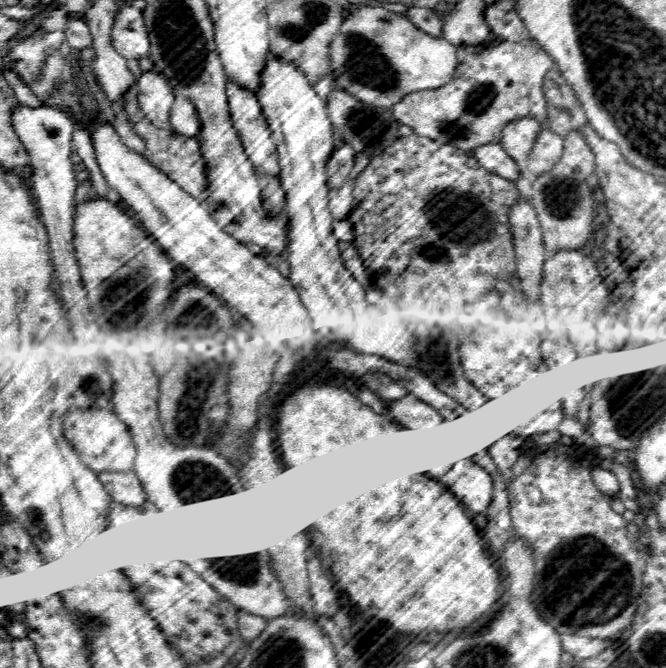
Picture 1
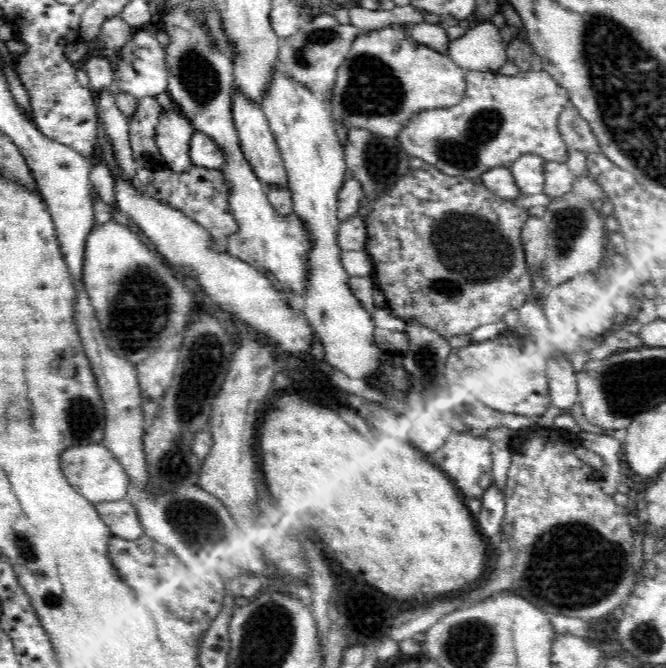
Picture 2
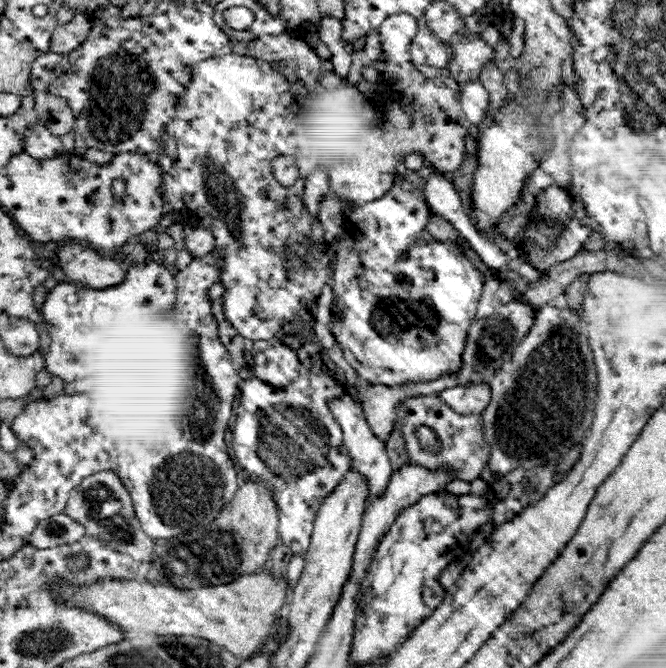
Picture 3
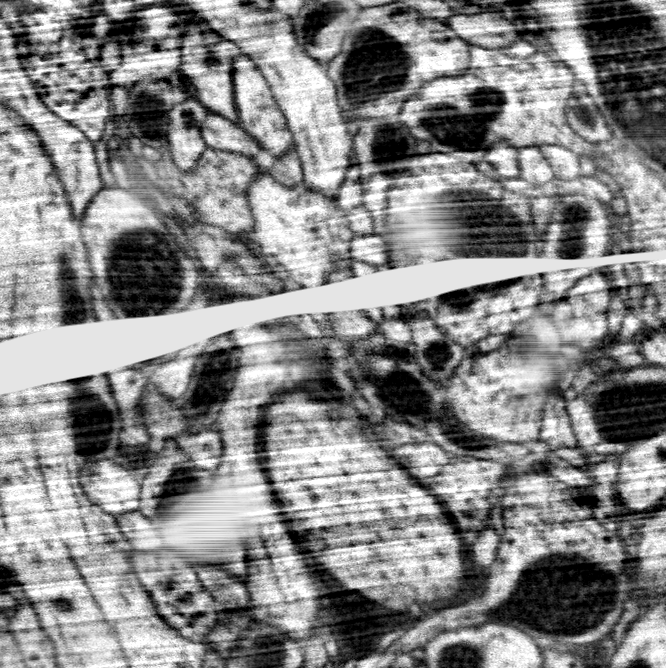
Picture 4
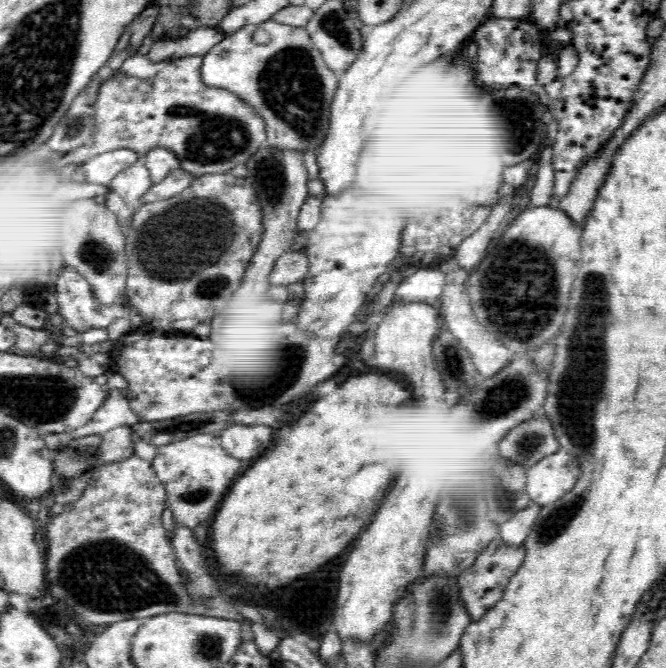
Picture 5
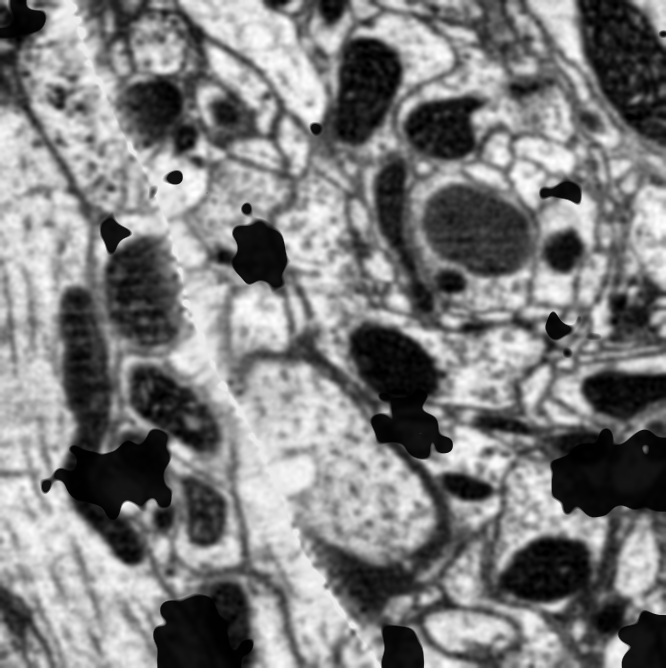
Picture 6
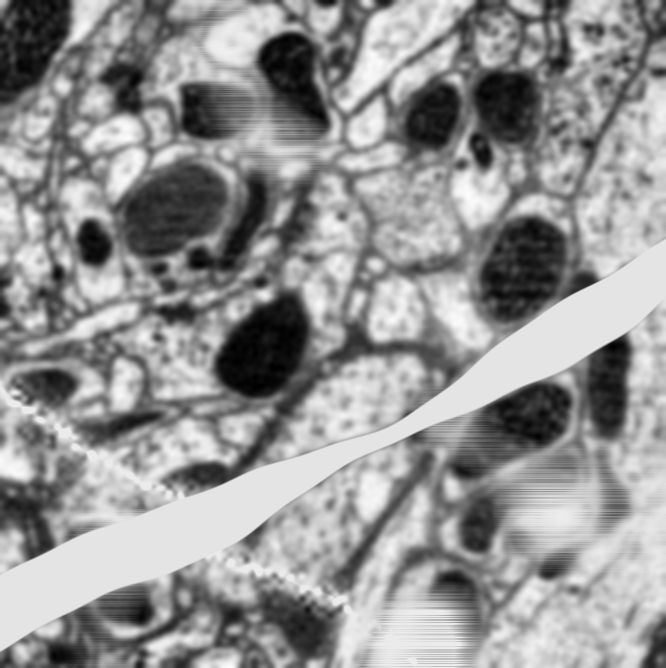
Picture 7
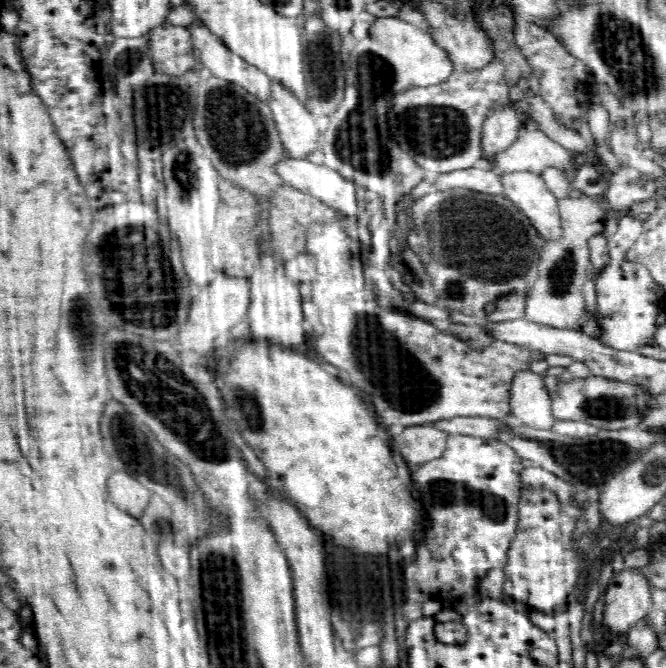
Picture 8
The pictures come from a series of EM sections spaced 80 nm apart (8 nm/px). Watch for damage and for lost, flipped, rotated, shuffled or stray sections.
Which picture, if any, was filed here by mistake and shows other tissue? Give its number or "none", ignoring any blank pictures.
3

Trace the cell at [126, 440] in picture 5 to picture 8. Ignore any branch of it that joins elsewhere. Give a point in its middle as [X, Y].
[530, 402]

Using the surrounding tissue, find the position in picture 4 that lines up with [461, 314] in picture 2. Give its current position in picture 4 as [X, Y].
[471, 324]

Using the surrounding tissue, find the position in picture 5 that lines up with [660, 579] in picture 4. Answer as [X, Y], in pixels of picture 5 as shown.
[8, 559]

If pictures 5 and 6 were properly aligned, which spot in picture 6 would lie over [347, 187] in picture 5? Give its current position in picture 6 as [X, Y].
[314, 179]

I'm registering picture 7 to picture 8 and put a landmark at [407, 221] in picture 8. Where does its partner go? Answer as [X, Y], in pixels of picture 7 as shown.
[245, 190]

